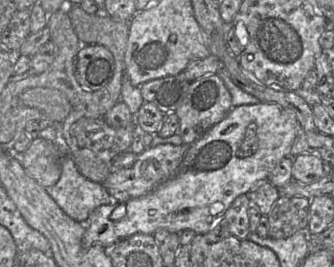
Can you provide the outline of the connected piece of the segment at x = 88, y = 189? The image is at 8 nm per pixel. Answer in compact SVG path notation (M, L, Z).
M65 154L61 159L62 173L58 182L47 188L47 192L57 205L73 220L85 224L91 213L101 205L116 203L103 184L93 182L84 177L76 167L70 154Z

